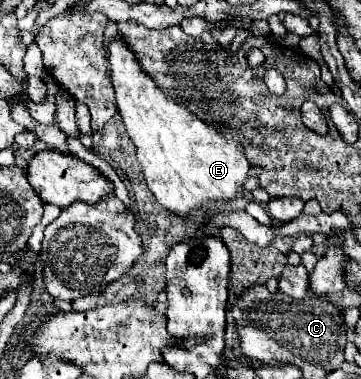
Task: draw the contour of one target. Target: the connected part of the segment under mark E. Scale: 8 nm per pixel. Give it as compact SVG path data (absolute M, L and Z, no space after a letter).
M120 33L108 43L108 53L116 109L126 125L128 137L136 145L136 157L146 185L162 207L186 217L190 209L234 199L250 171L240 139L224 135L216 127L204 123L204 119L188 109L188 105L166 95L144 67L140 67L136 55Z

